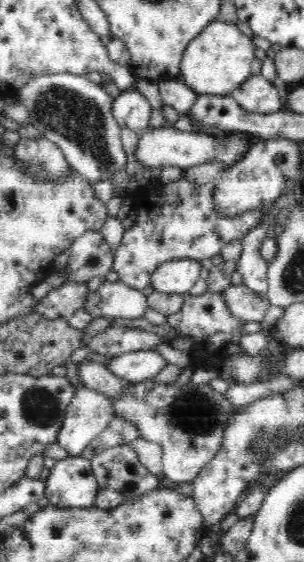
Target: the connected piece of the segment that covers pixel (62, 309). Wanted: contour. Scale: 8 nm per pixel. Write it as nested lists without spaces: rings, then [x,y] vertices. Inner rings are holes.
[[[64,281],[38,301],[33,312],[50,320],[68,320],[76,311],[86,310],[89,296],[88,283]]]

